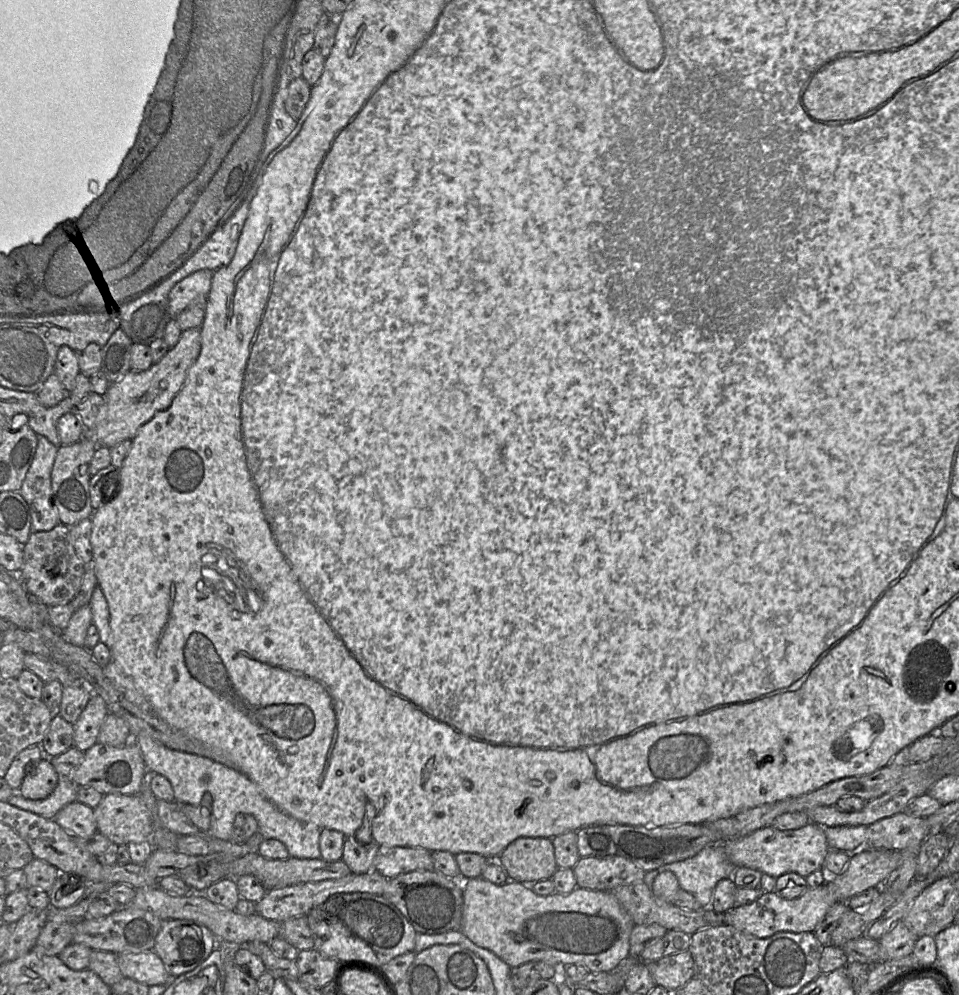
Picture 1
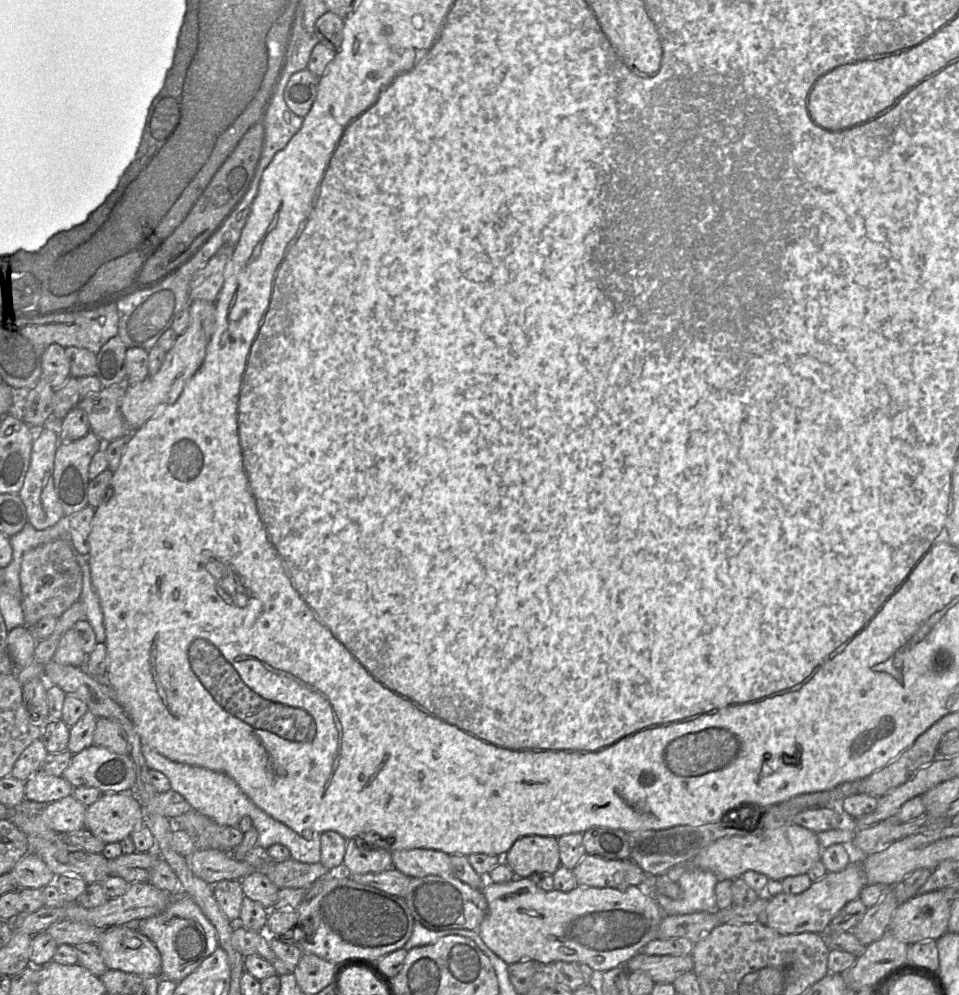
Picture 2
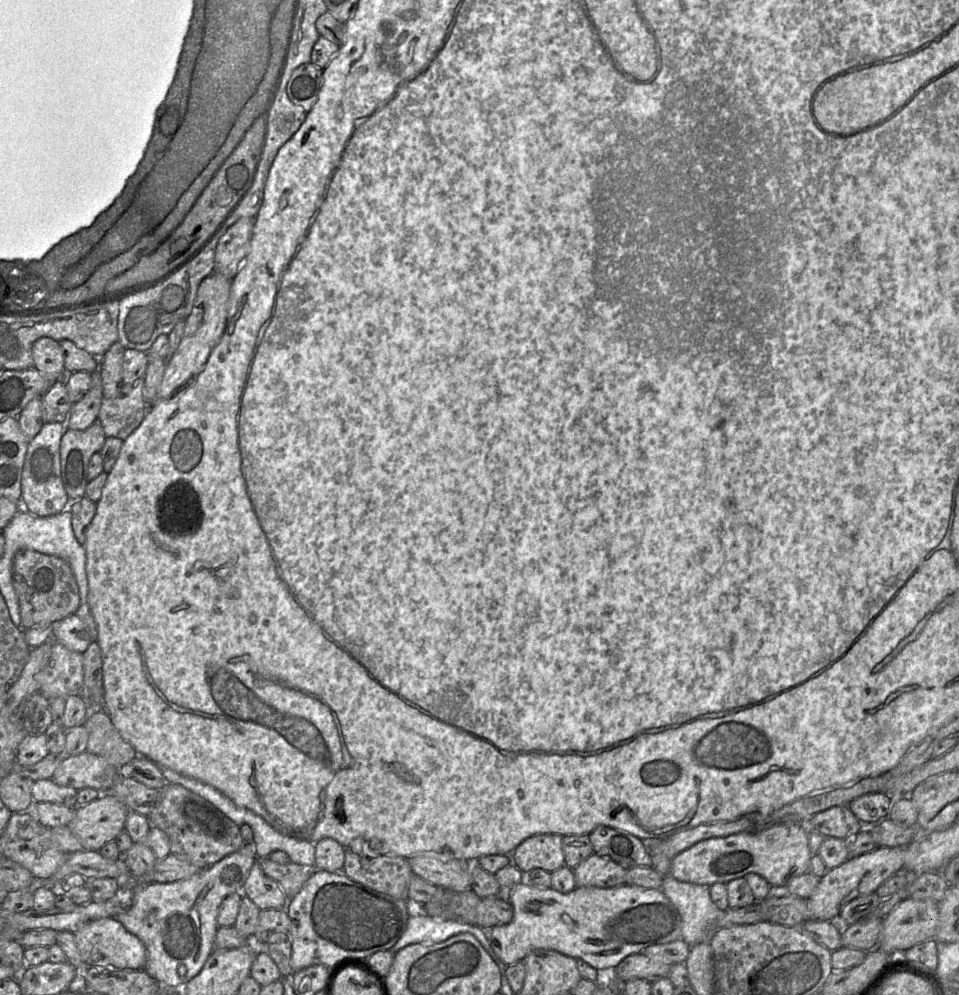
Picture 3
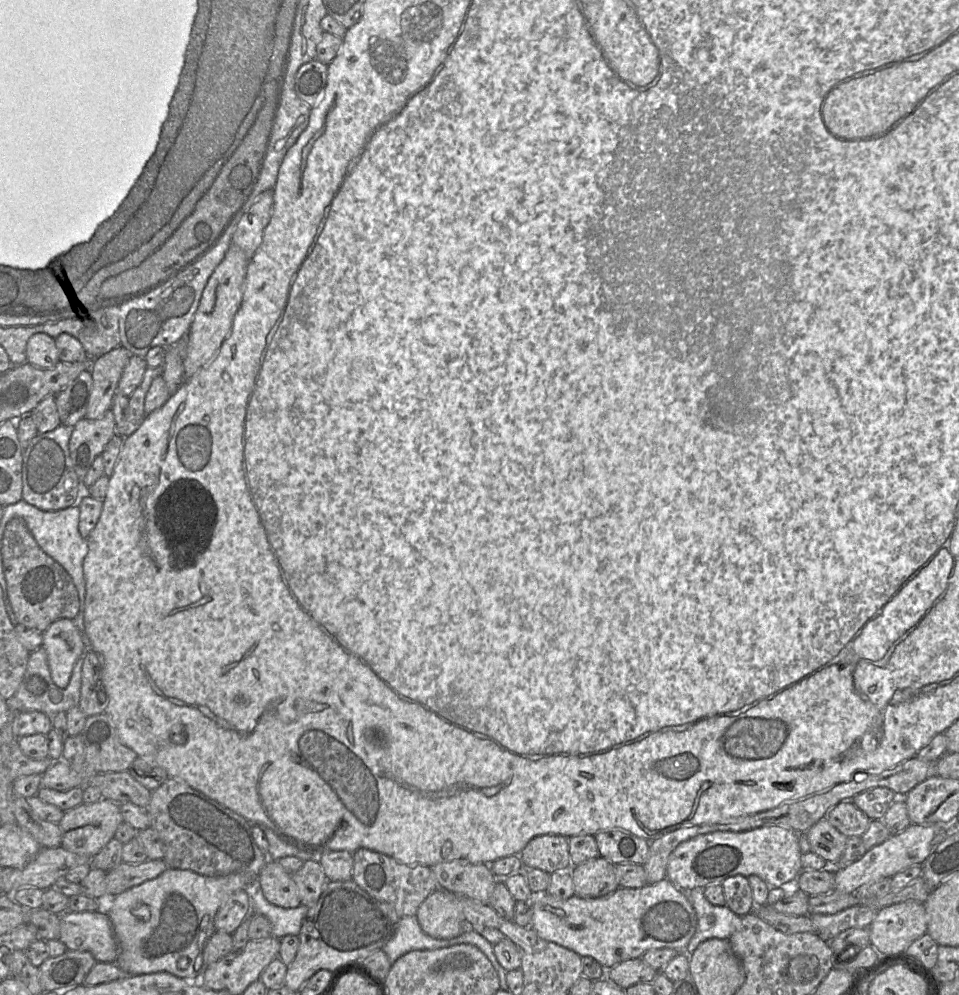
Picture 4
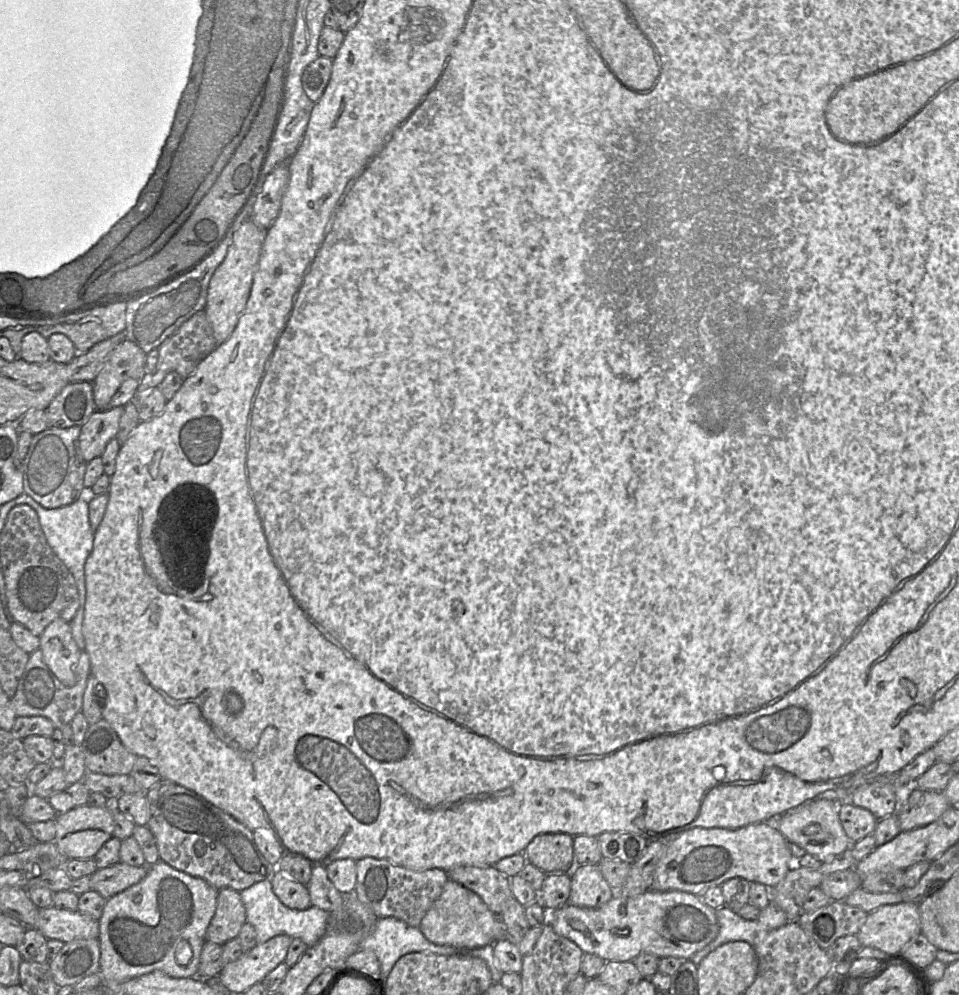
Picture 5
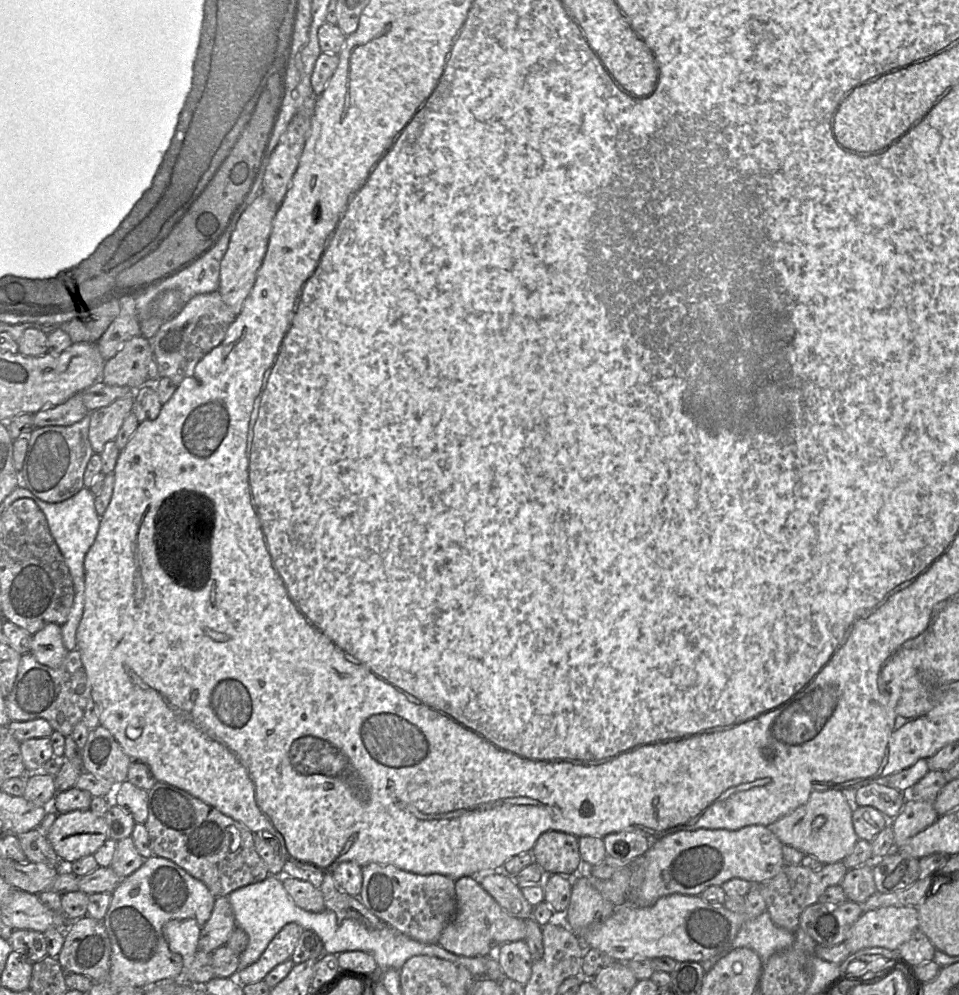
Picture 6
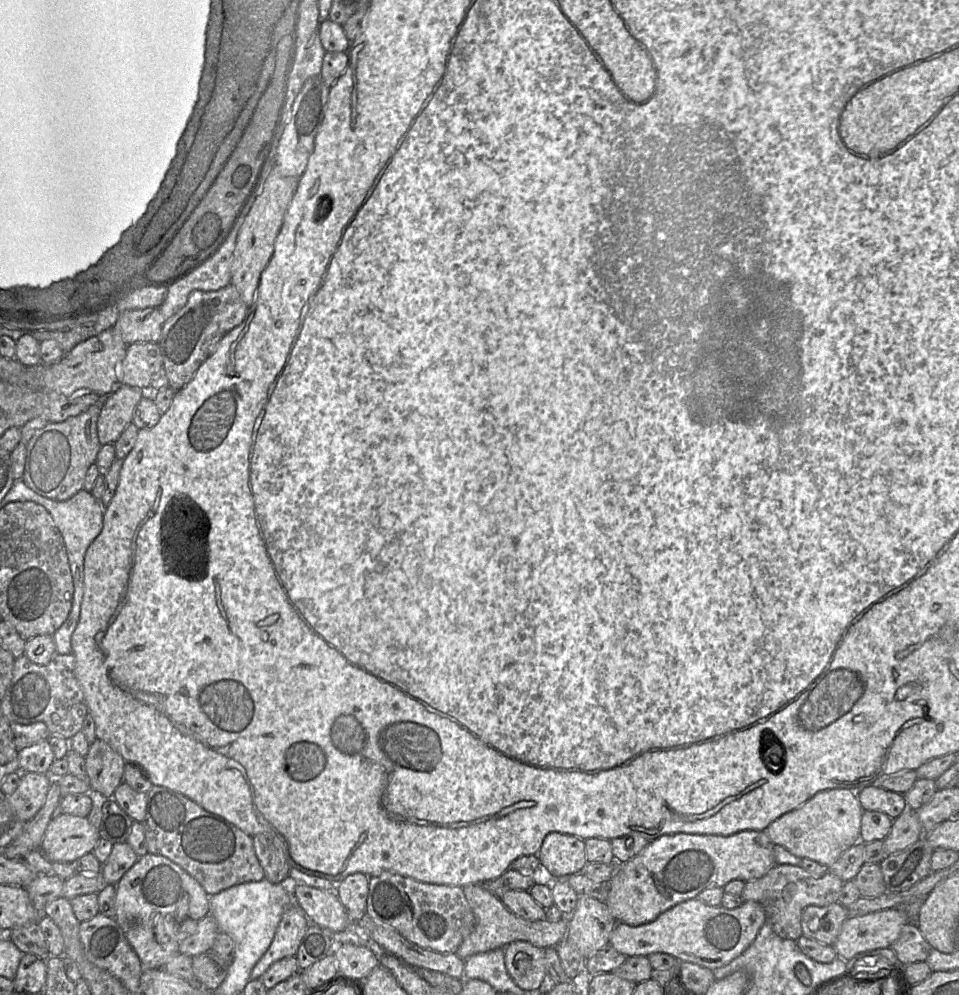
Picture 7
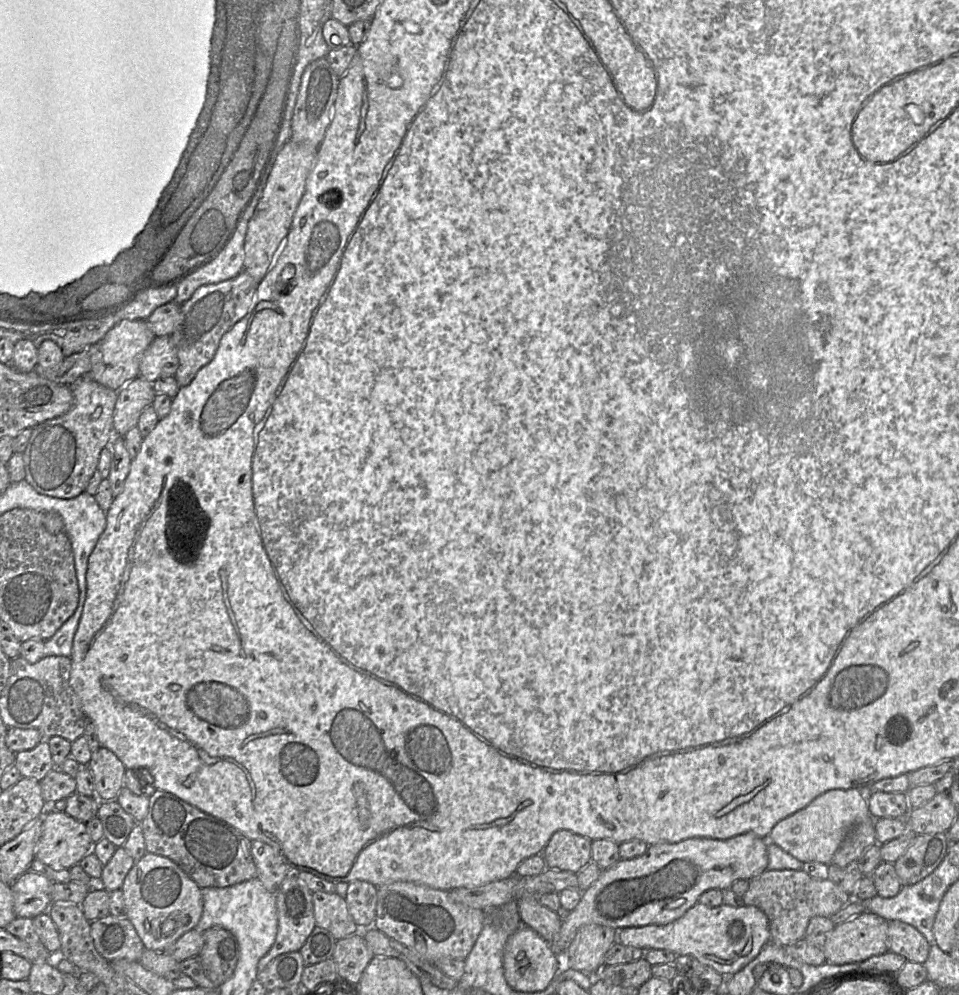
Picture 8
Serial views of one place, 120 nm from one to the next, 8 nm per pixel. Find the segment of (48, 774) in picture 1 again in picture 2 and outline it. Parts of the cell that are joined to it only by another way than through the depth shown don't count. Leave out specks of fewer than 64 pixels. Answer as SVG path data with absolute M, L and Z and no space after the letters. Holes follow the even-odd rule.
M38 770L25 782L25 798L39 803L51 803L73 794L74 787L62 776L48 775Z

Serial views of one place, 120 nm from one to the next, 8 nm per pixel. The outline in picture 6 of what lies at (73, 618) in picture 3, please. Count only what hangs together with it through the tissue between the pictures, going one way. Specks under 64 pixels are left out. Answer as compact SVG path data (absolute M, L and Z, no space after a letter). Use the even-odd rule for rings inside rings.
M50 623L36 632L32 636L30 652L38 663L58 668L69 652L63 644L61 626Z

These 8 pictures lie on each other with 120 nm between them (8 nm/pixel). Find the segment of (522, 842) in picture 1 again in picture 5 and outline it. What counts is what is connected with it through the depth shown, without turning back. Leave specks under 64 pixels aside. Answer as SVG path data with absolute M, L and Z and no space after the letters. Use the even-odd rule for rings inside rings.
M546 833L536 836L526 847L523 853L527 859L527 862L536 866L539 870L546 875L550 873L569 873L571 877L571 871L575 867L573 837L564 833Z

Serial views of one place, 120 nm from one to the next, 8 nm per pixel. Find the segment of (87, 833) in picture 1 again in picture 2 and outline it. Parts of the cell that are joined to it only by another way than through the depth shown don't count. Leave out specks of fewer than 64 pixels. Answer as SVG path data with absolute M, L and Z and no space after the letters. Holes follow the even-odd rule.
M72 795L48 803L41 811L42 819L54 831L68 834L84 829L87 807Z

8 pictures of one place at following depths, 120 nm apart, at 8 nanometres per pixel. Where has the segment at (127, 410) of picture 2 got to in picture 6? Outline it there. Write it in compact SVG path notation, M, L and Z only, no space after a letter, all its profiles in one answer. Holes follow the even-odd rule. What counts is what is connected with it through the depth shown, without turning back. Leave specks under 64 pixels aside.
M263 191L241 215L231 234L228 249L221 261L218 292L235 315L241 312L244 302L255 284L258 271L266 255L279 206Z

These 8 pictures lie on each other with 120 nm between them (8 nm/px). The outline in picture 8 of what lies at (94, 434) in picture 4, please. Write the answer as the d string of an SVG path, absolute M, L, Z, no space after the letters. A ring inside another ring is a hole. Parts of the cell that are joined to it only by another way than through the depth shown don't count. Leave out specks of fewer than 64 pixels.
M141 377L128 382L119 390L113 416L114 436L123 437L137 426L141 413L152 405L156 394L154 382Z

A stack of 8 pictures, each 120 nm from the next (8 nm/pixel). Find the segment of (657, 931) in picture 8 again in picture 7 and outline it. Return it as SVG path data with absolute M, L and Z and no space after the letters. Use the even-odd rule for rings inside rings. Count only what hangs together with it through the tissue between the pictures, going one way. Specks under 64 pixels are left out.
M698 898L681 902L661 913L654 921L639 926L618 922L611 932L609 945L627 957L666 953L678 962L690 962L710 970L722 967L742 954L766 923L763 906L744 901L734 909L710 906Z

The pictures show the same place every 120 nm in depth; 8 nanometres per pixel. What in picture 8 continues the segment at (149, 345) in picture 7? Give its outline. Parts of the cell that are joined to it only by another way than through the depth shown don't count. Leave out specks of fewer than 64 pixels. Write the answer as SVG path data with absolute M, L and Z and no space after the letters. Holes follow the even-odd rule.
M170 336L155 337L142 356L139 377L155 382L162 377L174 377L178 367L177 350Z

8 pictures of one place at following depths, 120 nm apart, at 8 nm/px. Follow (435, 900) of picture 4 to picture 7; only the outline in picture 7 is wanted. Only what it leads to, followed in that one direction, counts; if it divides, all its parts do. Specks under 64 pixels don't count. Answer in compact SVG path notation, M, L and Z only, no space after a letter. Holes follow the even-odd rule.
M470 884L463 886L462 889L475 916L474 930L464 939L455 952L455 954L463 960L477 953L505 947L507 944L517 940L530 942L543 949L556 947L567 935L567 917L563 917L557 922L527 920L510 911L502 901L492 894L483 884Z

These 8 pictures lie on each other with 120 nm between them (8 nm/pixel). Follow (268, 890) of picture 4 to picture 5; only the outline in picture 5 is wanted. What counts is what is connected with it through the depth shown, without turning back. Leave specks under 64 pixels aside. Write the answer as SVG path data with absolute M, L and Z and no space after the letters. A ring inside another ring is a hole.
M274 869L270 882L274 894L288 908L305 910L312 906L307 887L290 879L280 870Z

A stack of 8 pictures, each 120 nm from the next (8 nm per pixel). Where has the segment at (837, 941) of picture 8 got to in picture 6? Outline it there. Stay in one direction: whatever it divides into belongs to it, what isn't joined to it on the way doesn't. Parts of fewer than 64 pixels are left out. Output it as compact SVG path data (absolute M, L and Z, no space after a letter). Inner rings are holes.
M881 907L863 912L844 944L850 953L871 948L898 951L918 929L917 907Z

